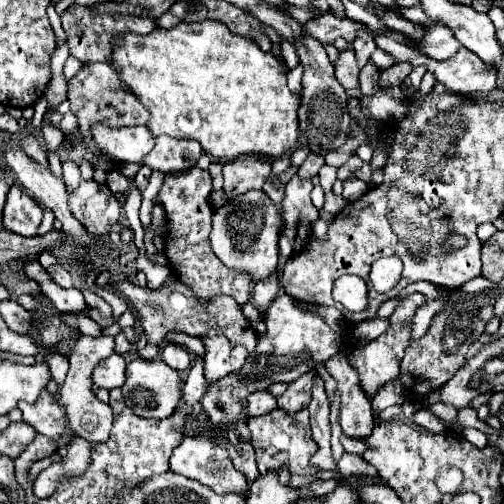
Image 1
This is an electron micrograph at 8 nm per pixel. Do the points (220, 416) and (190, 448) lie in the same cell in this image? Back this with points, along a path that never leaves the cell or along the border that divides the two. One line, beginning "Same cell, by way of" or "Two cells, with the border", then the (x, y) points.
Two cells, with the border (195, 436), (207, 438), (209, 441), (221, 446), (221, 449), (227, 450), (232, 464), (238, 472), (241, 472), (246, 477), (247, 485), (249, 485)

